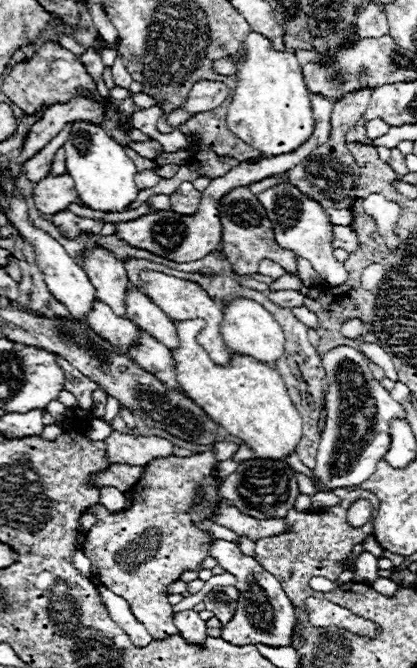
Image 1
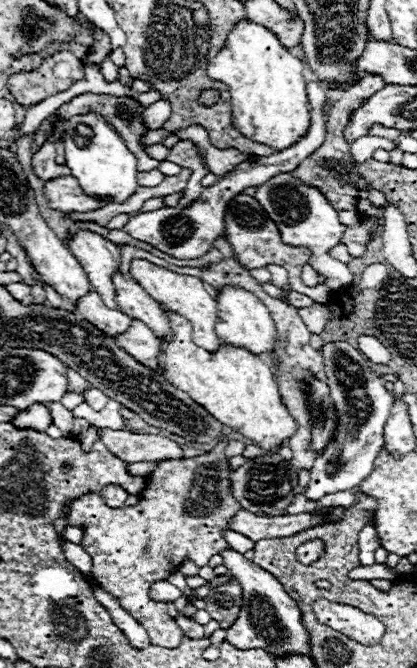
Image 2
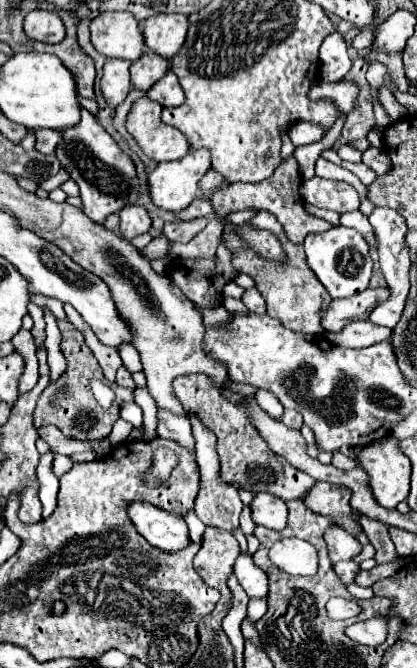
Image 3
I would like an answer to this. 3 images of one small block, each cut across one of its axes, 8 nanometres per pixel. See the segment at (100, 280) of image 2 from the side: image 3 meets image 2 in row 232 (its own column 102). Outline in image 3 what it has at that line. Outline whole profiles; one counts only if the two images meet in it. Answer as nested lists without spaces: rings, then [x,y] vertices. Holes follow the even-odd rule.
[[[108,60],[104,64],[104,74],[102,74],[102,96],[110,108],[116,108],[118,104],[124,102],[126,94],[130,92],[130,62],[128,60]]]

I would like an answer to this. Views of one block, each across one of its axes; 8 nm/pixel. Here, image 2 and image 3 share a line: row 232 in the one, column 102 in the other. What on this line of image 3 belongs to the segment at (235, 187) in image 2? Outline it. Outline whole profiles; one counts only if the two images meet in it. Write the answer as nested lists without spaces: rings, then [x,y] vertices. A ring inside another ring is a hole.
[[[80,110],[80,124],[72,128],[64,128],[62,142],[56,146],[56,158],[60,166],[70,174],[70,178],[80,188],[82,212],[102,224],[108,214],[120,212],[126,204],[136,202],[138,198],[138,178],[132,160],[120,150],[120,146],[112,140],[112,136],[96,122],[96,118],[88,110]],[[136,188],[136,192],[132,192]]]

